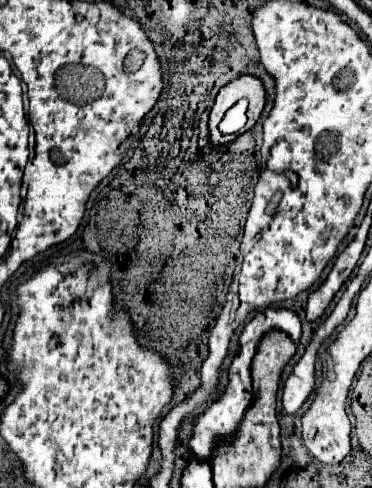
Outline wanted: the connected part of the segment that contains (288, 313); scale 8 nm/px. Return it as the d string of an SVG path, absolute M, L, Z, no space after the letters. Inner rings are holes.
M268 308L264 310L264 324L260 326L260 332L268 332L272 328L284 330L294 342L300 340L300 318L296 312L288 308Z

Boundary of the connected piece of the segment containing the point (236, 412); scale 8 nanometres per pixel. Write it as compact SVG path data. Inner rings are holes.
M238 338L240 344L240 352L234 356L234 360L228 366L228 384L222 392L222 396L218 400L214 400L202 414L198 414L198 418L192 424L192 436L190 436L190 450L196 454L196 458L200 458L200 462L208 462L214 442L218 438L230 438L236 428L240 426L246 408L252 404L252 380L250 380L250 362L252 356L256 352L256 344L260 338Z

